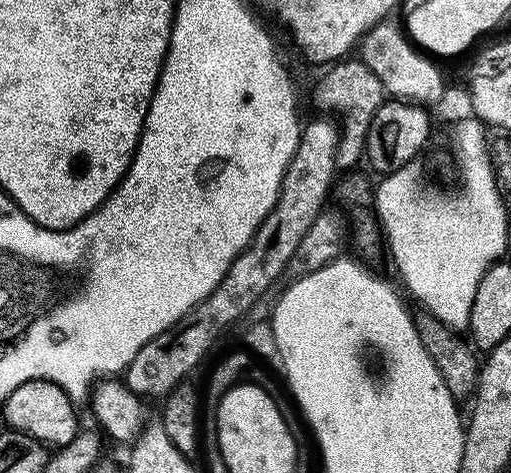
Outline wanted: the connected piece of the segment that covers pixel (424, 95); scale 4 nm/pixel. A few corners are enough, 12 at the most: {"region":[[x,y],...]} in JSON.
{"region":[[375,24],[357,45],[388,97],[443,96],[436,61],[400,25]]}

